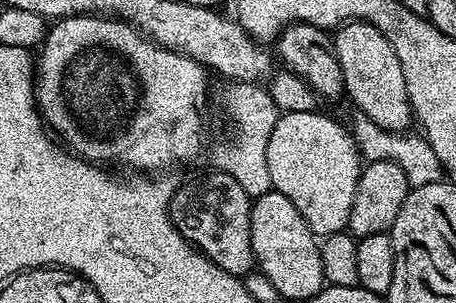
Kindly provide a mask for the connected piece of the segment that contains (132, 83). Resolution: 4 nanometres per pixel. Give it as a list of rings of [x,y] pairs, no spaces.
[[[64,16],[48,27],[38,53],[35,98],[48,129],[76,156],[100,166],[120,164],[123,170],[155,174],[158,168],[187,164],[202,154],[207,76],[202,64],[153,43],[125,20]]]

